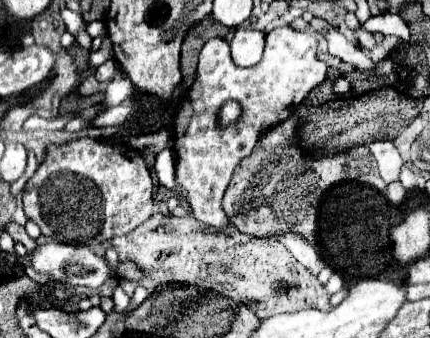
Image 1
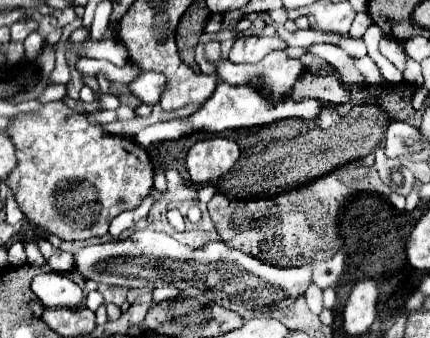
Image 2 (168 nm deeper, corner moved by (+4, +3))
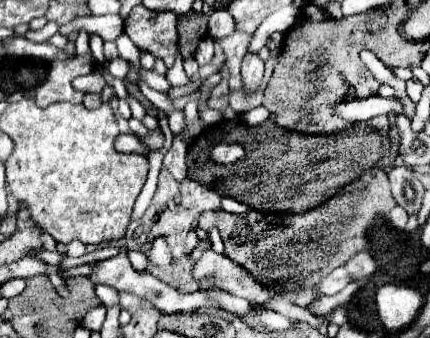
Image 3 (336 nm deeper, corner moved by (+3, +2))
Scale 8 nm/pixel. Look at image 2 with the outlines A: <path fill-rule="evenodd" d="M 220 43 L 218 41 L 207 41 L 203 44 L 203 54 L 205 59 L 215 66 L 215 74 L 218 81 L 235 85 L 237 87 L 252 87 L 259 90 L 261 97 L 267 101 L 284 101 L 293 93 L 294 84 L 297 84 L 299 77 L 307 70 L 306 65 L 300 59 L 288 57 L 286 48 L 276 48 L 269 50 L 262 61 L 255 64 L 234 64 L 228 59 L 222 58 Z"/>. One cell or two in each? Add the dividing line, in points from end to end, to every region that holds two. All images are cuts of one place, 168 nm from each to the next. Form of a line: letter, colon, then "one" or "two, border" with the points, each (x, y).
A: one

